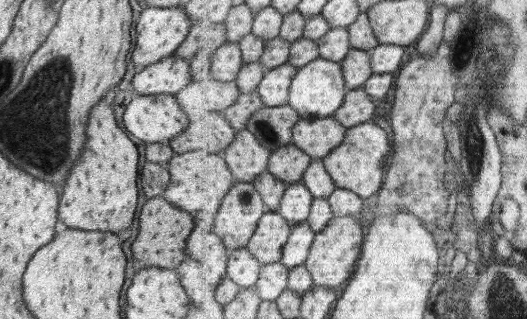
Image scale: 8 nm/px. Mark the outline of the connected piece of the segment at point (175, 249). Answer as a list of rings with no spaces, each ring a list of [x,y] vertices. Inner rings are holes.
[[[150,198],[140,210],[139,220],[139,233],[131,246],[136,267],[175,269],[187,255],[187,240],[195,225],[191,214],[170,206],[164,198]]]

